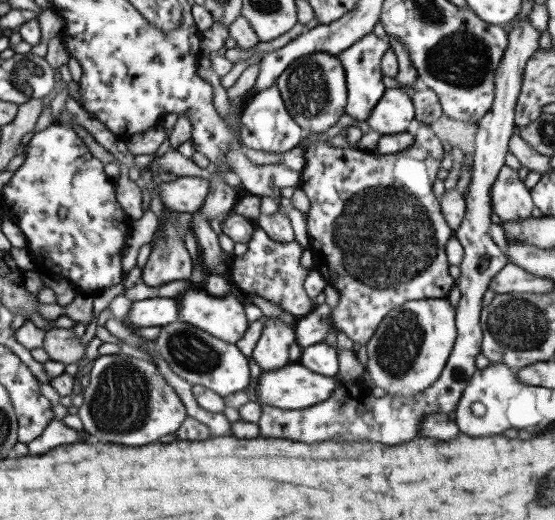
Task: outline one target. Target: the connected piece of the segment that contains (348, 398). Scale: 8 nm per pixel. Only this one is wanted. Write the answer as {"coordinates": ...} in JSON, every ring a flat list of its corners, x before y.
{"coordinates":[[527,16,518,20,507,33,507,46,496,66,493,100,486,114,477,122,478,131,474,135,474,153,472,153,472,171,470,185,463,197,465,214,459,226,453,230,453,236,463,247,462,262,457,266,460,275,455,279,460,297,455,307,455,340,449,356,436,381,411,398,373,397,364,378,344,379,335,375,335,389,322,403,316,403,300,410,283,410,259,405,261,414,256,425,260,436,274,439,289,439,302,443,320,441,372,441,398,445,414,439,419,431,421,419,429,413,447,414,455,409,460,394,472,374,477,370,475,357,480,351,481,340,485,332,480,327,479,313,488,282,507,264,502,251,492,242,488,234,491,223,490,187,497,173,504,165,508,140,512,131,513,111,522,81,522,72,528,58,538,49,539,32,529,22]]}

